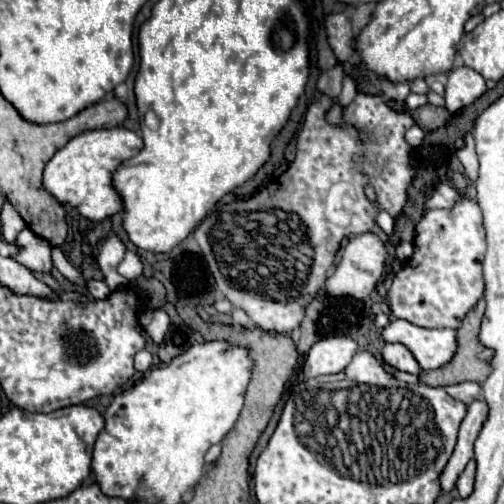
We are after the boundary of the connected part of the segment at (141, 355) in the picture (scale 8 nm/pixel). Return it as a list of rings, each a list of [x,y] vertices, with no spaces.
[[[140,350],[134,358],[134,368],[140,372],[146,372],[152,366],[152,354],[148,350]]]

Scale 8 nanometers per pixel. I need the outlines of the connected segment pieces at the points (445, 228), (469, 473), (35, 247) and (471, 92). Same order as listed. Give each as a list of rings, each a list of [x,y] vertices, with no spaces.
[[[462,196],[460,204],[450,210],[428,210],[416,226],[414,254],[408,264],[396,274],[392,288],[388,290],[388,304],[394,318],[408,320],[422,328],[458,328],[466,312],[482,298],[484,294],[484,276],[482,260],[486,252],[486,236],[482,228],[482,212],[478,204]]]
[[[470,460],[468,466],[464,468],[464,472],[456,480],[456,490],[458,490],[460,498],[468,498],[472,494],[472,490],[474,490],[474,476],[476,476],[476,462]]]
[[[28,226],[16,236],[14,246],[18,246],[18,254],[12,256],[16,262],[34,272],[50,272],[50,244],[44,244],[44,240],[40,240],[40,236],[36,236]]]
[[[460,66],[448,72],[446,84],[446,108],[454,114],[472,102],[476,102],[486,92],[486,80],[472,68]]]

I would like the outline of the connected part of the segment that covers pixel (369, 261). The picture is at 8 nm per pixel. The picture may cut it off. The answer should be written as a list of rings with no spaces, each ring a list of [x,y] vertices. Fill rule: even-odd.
[[[372,232],[354,236],[346,246],[340,264],[336,266],[332,276],[326,280],[324,290],[330,296],[352,296],[352,298],[358,298],[358,300],[366,298],[376,288],[380,276],[384,274],[384,266],[386,266],[386,246],[384,246],[384,242]]]

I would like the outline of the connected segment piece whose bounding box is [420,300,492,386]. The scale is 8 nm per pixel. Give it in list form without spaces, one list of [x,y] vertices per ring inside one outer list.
[[[480,300],[464,318],[462,326],[458,328],[458,352],[456,356],[442,368],[438,370],[428,370],[428,372],[420,372],[420,382],[426,382],[428,386],[448,386],[448,384],[456,384],[456,382],[478,382],[484,384],[484,380],[490,376],[492,372],[492,350],[484,348],[484,344],[480,344],[478,340],[478,332],[480,332],[480,322],[484,316],[484,300]]]

